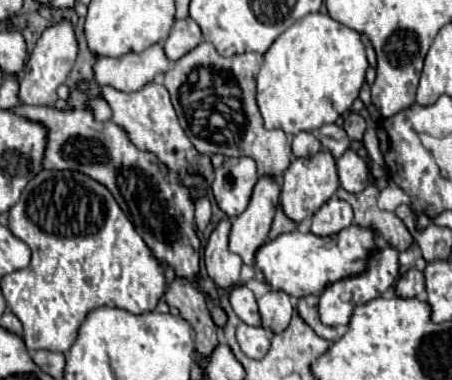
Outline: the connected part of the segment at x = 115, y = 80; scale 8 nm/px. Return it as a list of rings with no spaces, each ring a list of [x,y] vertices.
[[[152,45],[142,53],[128,53],[122,57],[98,57],[92,65],[94,81],[98,85],[110,85],[118,91],[130,93],[150,83],[156,73],[168,71],[170,61],[164,55],[162,45]]]

